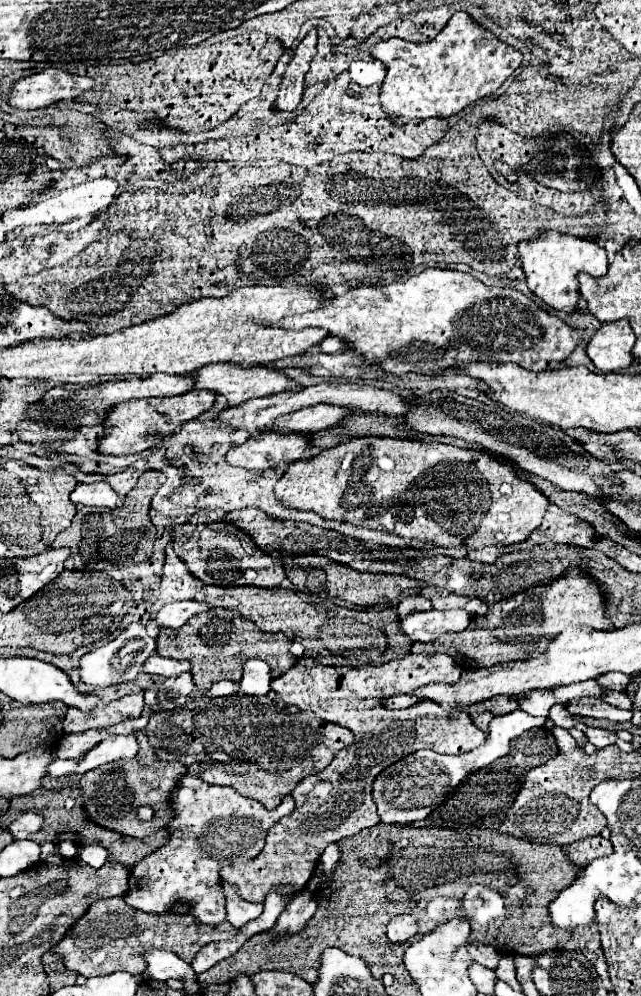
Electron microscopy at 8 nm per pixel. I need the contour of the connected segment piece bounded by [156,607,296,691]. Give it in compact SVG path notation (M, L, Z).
M212 607L208 613L188 619L188 623L184 623L180 629L174 631L162 627L156 643L158 643L156 647L158 655L172 659L186 659L192 663L192 677L200 691L208 689L212 683L220 679L240 681L242 663L250 657L266 661L274 677L282 675L296 663L296 659L288 653L292 641L284 633L264 633L256 629L252 621L238 615L234 609L224 609L224 607Z

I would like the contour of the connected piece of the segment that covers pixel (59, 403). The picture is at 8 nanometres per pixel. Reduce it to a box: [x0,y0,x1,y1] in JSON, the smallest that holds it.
[26,373,194,431]

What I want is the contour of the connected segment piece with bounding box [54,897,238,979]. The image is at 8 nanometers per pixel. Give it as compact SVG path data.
M108 897L96 901L76 925L66 933L66 937L54 947L56 953L64 959L66 967L78 971L86 979L102 977L116 971L128 971L132 975L142 975L146 971L144 953L150 949L164 949L176 953L186 963L192 963L196 953L210 941L232 939L238 929L224 923L224 927L206 929L204 925L192 921L192 917L182 913L144 913L140 909L132 909L124 903L122 897Z

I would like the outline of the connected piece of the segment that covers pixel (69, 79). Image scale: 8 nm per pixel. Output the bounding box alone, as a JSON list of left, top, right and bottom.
[10,67,90,109]

